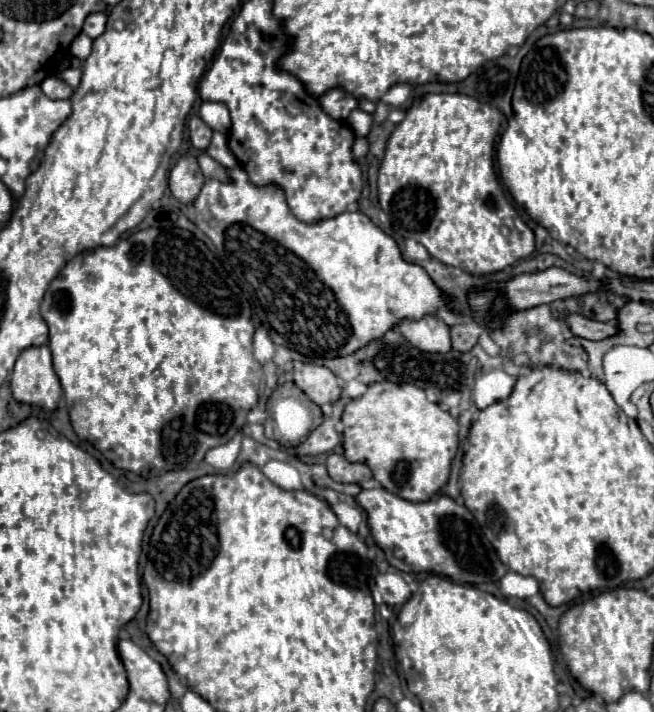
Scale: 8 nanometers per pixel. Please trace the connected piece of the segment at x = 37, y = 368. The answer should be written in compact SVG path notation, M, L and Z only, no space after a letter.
M47 344L27 348L15 362L11 374L11 392L17 402L55 410L61 398L59 378L53 370Z

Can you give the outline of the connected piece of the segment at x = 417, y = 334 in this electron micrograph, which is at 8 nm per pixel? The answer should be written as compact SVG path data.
M423 316L421 320L403 320L399 324L407 342L423 352L445 354L451 350L449 326L437 316Z

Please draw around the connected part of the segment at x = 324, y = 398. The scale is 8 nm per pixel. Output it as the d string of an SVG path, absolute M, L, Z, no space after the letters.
M295 362L293 380L317 406L333 404L341 398L339 378L325 366Z

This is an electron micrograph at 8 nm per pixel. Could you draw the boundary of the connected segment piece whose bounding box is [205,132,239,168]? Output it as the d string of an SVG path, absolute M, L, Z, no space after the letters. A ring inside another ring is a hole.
M215 132L213 134L213 140L211 140L211 146L205 150L213 160L221 162L225 168L237 168L239 162L237 158L231 154L229 146L227 146L227 134L221 134L221 132Z

